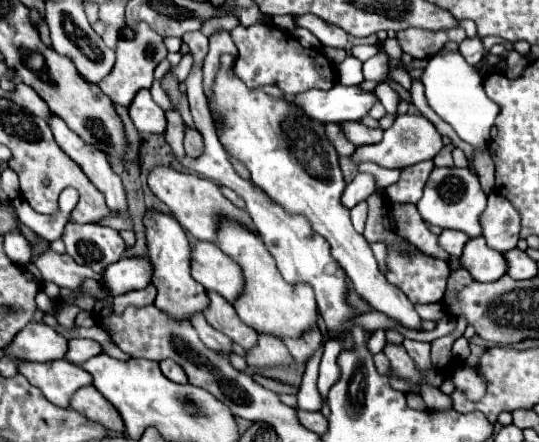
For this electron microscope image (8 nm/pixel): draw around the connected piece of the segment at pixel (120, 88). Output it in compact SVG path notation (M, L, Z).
M140 23L136 27L132 27L134 37L132 39L120 39L116 45L116 69L112 69L112 77L108 77L108 81L104 81L104 85L100 85L100 89L118 105L122 107L130 107L132 99L136 97L136 93L140 89L150 89L152 81L154 81L154 69L160 61L166 59L168 51L164 45L164 37L158 35L148 23Z

